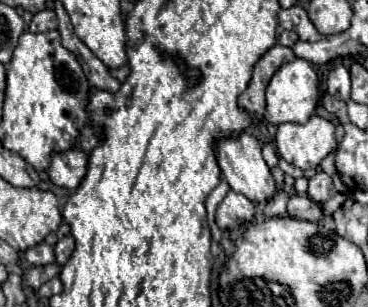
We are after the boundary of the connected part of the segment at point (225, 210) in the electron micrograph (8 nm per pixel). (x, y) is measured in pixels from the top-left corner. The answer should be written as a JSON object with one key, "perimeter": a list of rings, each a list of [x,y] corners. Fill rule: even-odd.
{"perimeter":[[[229,191],[217,207],[215,221],[221,229],[233,231],[233,229],[239,229],[243,223],[249,223],[253,215],[255,215],[253,203],[245,195]]]}

